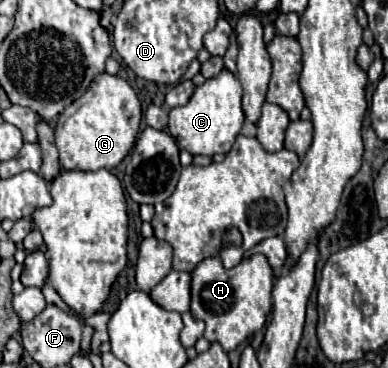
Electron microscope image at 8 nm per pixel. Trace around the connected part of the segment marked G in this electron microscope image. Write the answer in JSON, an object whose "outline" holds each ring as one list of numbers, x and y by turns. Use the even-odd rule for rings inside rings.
{"outline":[[110,73,94,75,86,93,70,103,56,121,56,147,64,169,98,171,114,169,132,149,142,121,142,105,136,91,122,79]]}

